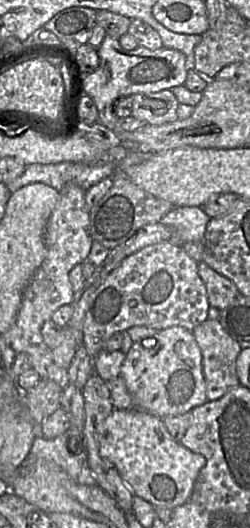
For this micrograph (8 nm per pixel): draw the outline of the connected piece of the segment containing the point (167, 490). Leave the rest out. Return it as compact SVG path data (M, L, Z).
M113 409L98 426L97 438L100 456L111 463L133 495L149 502L155 509L173 509L190 498L194 483L206 459L176 442L167 431L161 418L140 409Z

